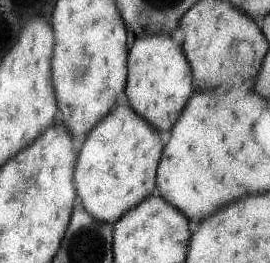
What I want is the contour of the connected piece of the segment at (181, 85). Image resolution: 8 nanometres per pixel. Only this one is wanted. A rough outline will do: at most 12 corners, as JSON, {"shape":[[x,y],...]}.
{"shape":[[169,34],[136,36],[127,99],[157,129],[173,127],[193,93]]}

